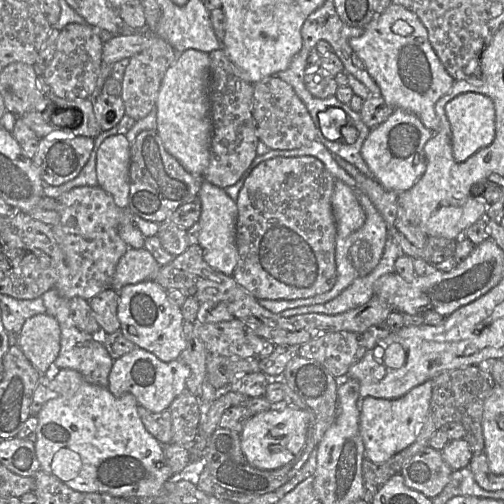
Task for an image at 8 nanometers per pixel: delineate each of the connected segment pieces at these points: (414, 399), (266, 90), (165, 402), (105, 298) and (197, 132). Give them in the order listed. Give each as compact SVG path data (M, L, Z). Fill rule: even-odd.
M427 380L398 399L383 399L371 396L363 399L359 431L366 458L374 463L384 463L415 442L428 415L432 387L433 380Z
M275 76L254 86L253 118L258 139L271 150L300 149L316 140L315 124L305 104L291 85Z
M135 347L130 353L114 360L107 389L115 397L131 394L140 406L150 412L161 413L168 410L174 399L187 389L189 376L190 370L181 360L163 362L153 353Z
M107 289L88 301L102 333L119 331L121 327L118 319L119 292Z
M188 49L178 53L177 59L167 69L156 101L157 133L166 151L177 159L187 172L203 178L210 161L212 139L209 81L209 53Z

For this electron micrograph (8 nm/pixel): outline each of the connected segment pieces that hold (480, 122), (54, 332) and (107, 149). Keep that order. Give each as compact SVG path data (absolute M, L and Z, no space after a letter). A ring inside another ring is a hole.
M466 92L447 102L446 115L452 131L452 152L456 161L464 162L480 149L489 146L495 138L495 106L488 96Z
M47 313L27 319L17 345L40 374L51 371L61 348L59 323Z
M125 135L108 137L97 151L98 186L110 194L122 209L127 209L129 205L130 162L130 144Z

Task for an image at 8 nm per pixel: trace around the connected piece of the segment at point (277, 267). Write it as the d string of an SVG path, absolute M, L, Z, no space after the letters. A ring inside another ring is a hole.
M311 156L274 157L261 162L245 180L237 198L238 217L236 222L236 246L238 263L232 277L258 300L297 300L313 297L330 291L337 280L335 260L337 228L333 215L331 198L334 191L334 178L323 162Z

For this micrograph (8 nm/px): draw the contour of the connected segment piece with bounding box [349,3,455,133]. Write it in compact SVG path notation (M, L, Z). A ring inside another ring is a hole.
M390 3L383 13L376 16L361 36L349 40L349 45L364 62L365 68L381 90L381 96L395 108L415 114L433 133L438 131L440 120L435 103L447 94L455 80L448 74L428 39L428 32L418 16L401 5Z

